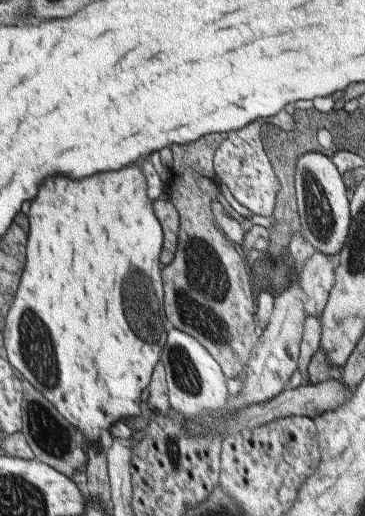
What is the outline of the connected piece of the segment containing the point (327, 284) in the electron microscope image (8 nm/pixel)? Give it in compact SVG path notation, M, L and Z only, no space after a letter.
M320 252L304 261L298 275L307 297L304 301L307 315L319 316L324 311L330 290L335 284L334 269L337 264L337 258L322 255Z

